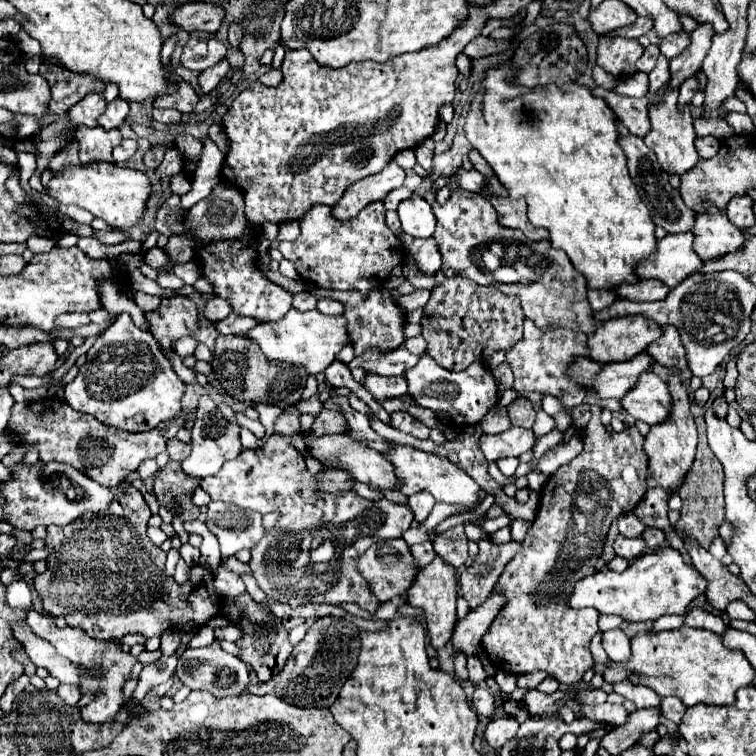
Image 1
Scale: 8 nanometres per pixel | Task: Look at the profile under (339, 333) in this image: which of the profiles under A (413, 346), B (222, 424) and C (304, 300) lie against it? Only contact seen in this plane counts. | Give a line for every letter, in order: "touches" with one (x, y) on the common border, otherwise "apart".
A: apart
B: apart
C: touches (302, 310)

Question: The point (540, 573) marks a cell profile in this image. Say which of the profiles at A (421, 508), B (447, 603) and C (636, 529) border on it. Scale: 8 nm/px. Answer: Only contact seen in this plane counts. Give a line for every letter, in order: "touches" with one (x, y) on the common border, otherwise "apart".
A: apart
B: apart
C: touches (624, 513)

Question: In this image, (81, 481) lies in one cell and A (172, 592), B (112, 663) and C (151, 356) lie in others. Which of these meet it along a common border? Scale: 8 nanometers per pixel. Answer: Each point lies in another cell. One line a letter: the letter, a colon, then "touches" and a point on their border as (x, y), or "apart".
A: touches (91, 515)
B: apart
C: apart

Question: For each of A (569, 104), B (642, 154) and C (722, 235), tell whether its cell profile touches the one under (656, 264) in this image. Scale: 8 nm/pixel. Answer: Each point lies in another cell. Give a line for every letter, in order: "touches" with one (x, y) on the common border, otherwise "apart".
A: touches (645, 259)
B: touches (678, 232)
C: touches (694, 247)

